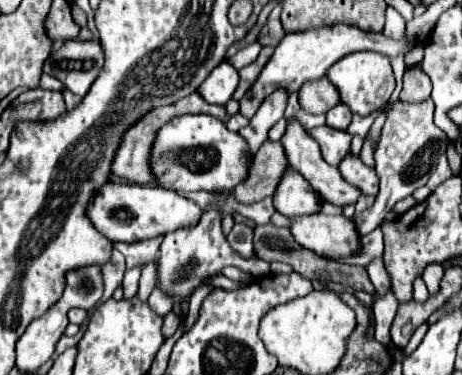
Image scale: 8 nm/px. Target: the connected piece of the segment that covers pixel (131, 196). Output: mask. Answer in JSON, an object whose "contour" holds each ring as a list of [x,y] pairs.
{"contour":[[[105,182],[97,190],[95,198],[91,198],[87,218],[111,242],[139,242],[167,234],[181,226],[193,226],[193,222],[201,218],[201,208],[195,202],[173,194],[171,190],[161,190],[159,186]]]}

